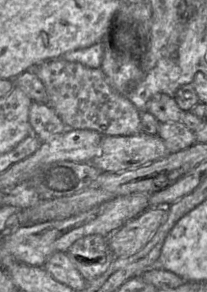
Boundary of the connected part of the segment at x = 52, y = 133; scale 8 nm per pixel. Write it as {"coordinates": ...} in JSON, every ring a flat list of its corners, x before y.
{"coordinates":[[32,102,28,118,31,133,42,143,58,137,67,130,66,125,47,103]]}

